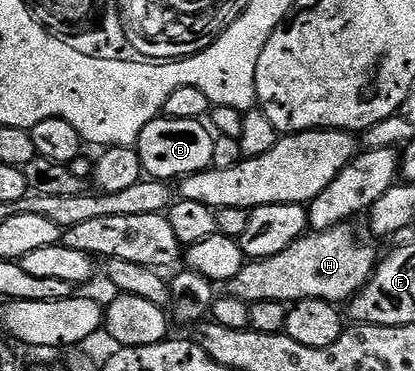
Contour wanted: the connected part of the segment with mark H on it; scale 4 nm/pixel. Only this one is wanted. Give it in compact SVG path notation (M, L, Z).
M341 223L329 231L302 235L275 257L246 262L245 268L227 284L227 291L250 305L268 299L286 305L303 299L326 299L341 305L365 288L378 262L376 249L357 236L353 225Z

